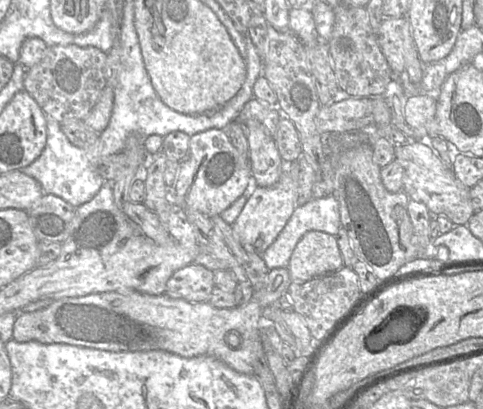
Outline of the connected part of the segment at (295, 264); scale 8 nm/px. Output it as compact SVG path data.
M308 231L297 243L289 261L292 282L304 283L333 273L344 266L335 236L321 231Z

